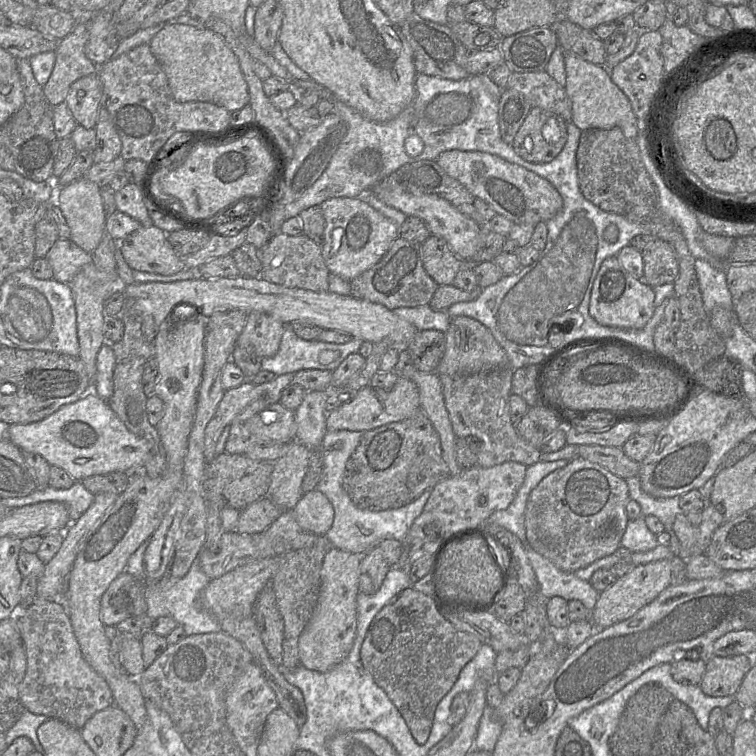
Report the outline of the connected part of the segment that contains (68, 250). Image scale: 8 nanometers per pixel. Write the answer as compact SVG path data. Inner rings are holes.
M59 238L45 257L53 270L53 278L70 283L75 275L91 263L91 253L84 251L71 239Z

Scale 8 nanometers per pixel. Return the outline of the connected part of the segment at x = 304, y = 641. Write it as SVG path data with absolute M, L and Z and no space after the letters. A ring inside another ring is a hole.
M332 547L324 555L320 572L320 594L313 614L300 635L300 664L318 672L327 672L349 654L357 631L356 599L358 595L361 556Z

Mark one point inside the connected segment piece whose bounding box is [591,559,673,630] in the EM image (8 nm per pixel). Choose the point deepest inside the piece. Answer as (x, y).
(628, 594)

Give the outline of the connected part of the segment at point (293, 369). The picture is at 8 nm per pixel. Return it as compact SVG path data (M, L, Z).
M286 325L278 353L274 357L261 360L261 370L269 371L277 376L295 374L302 370L334 371L350 354L359 352L363 341L352 338L344 344L334 344L319 340L303 340Z

